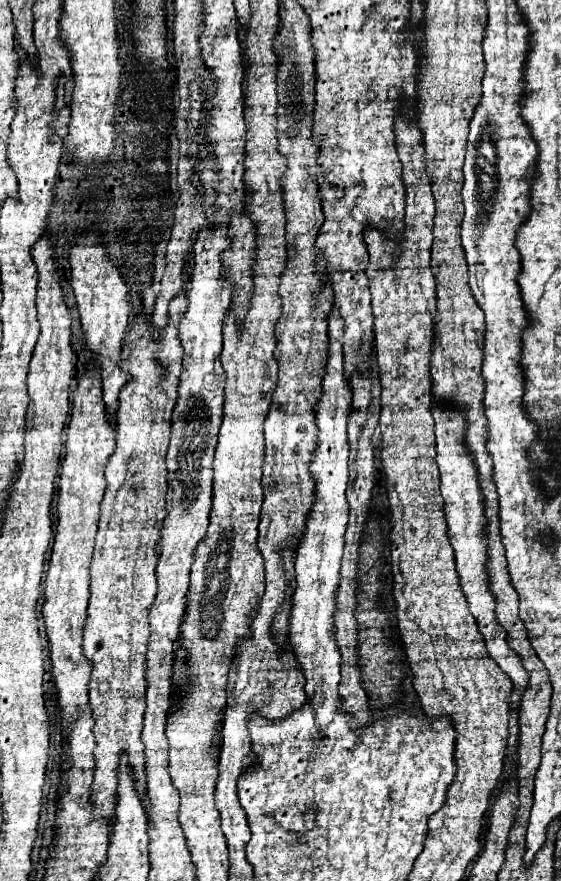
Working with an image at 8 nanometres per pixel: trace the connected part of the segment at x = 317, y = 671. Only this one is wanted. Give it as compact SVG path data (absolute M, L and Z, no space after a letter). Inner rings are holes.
M336 309L328 317L328 363L326 377L322 381L322 397L316 407L318 417L318 451L310 465L310 473L316 481L316 501L306 523L306 533L296 551L296 589L290 619L290 643L296 659L306 675L306 695L316 709L316 725L324 733L338 707L338 683L340 683L340 651L334 639L334 613L336 613L336 591L340 583L340 561L344 553L344 533L348 525L348 435L346 423L352 409L352 389L344 381L342 371L342 319Z

